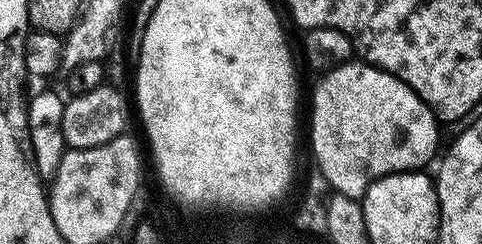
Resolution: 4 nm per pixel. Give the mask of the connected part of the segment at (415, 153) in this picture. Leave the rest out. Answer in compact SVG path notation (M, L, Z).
M353 59L345 63L345 65L329 69L321 77L324 78L317 83L316 90L312 93L312 153L316 156L315 168L327 179L329 190L341 193L347 197L360 199L363 198L365 191L372 183L380 177L389 177L391 173L420 171L425 168L424 164L435 155L436 148L440 145L440 129L436 126L438 118L433 113L432 108L415 91L406 83L402 83L402 79L390 75L386 70L380 69L376 65L369 65L367 61L359 59Z

